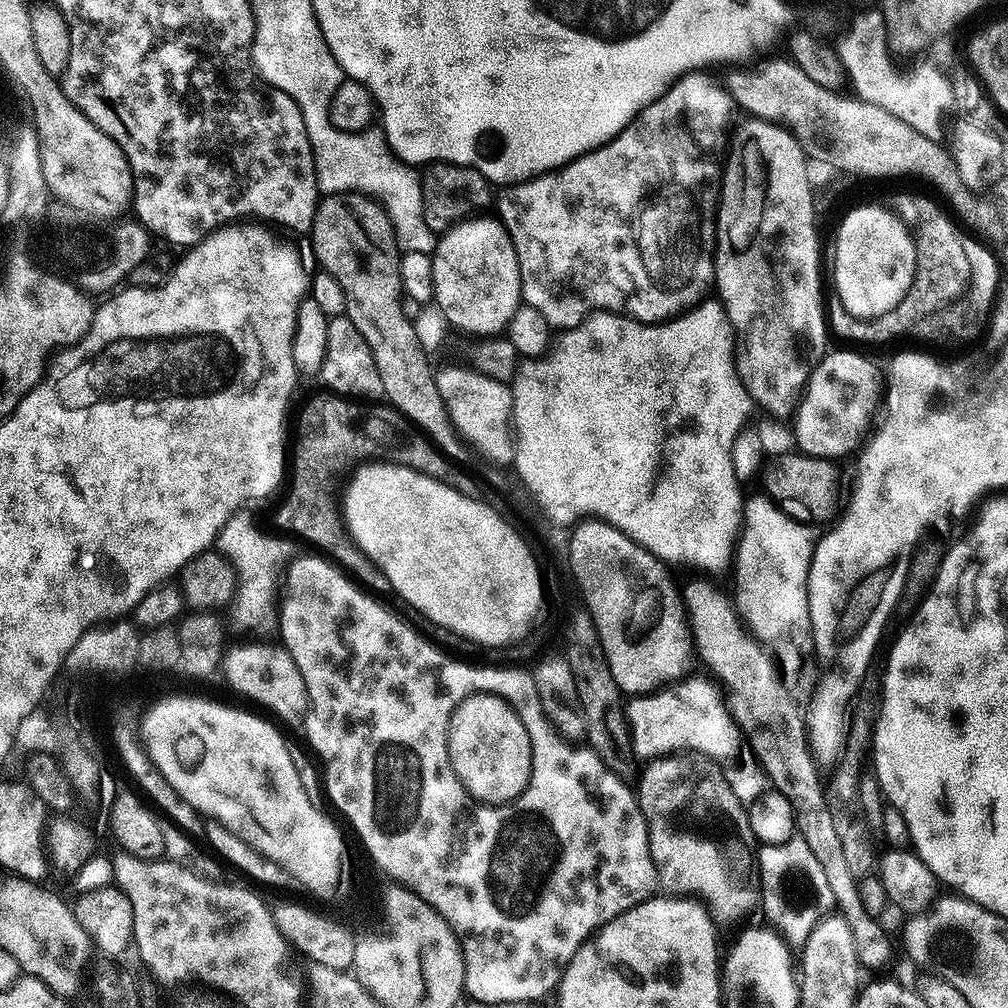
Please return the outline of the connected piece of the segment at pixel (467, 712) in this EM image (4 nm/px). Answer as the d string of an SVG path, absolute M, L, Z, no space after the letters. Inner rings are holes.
M476 692L452 716L448 752L460 780L481 803L506 804L524 792L532 776L532 743L517 712L500 696Z

